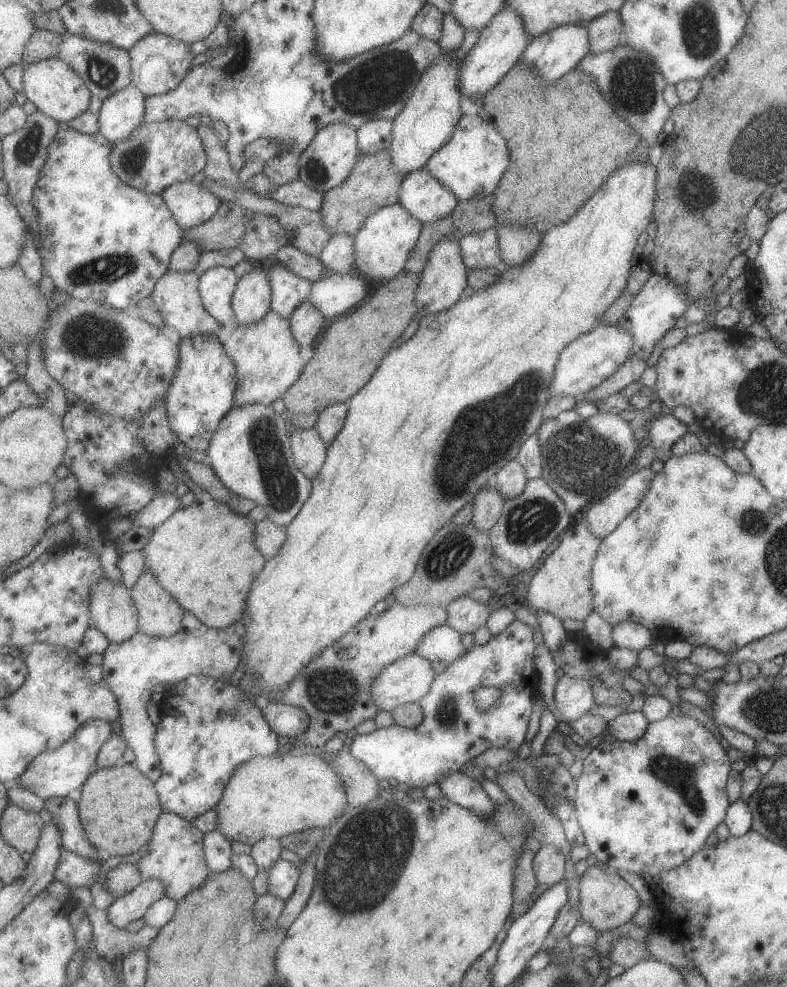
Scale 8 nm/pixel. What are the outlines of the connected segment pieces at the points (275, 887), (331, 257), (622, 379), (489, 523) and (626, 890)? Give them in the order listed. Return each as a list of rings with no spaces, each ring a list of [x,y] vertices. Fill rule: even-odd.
[[[280,860],[269,872],[269,892],[289,901],[298,888],[302,873],[303,869],[294,862]]]
[[[334,235],[320,260],[330,273],[342,275],[358,273],[355,245],[354,236]]]
[[[632,355],[628,357],[628,360],[607,381],[604,381],[602,385],[598,385],[590,391],[586,400],[590,403],[596,403],[600,400],[608,399],[612,391],[620,392],[629,384],[640,380],[642,374],[648,368],[647,361],[638,358],[638,356]]]
[[[495,486],[487,487],[478,494],[475,501],[475,517],[472,522],[480,531],[491,533],[500,523],[507,502]]]
[[[598,865],[591,866],[580,880],[580,905],[583,918],[592,924],[592,928],[599,932],[614,930],[622,924],[630,922],[630,918],[642,906],[638,892],[621,876],[612,876],[611,870],[602,870]]]

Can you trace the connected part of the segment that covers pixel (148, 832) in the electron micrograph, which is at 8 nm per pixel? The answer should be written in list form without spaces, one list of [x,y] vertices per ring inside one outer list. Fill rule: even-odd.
[[[136,763],[100,768],[84,786],[79,809],[90,842],[105,857],[125,858],[151,844],[155,828],[165,810],[156,781],[139,770]]]

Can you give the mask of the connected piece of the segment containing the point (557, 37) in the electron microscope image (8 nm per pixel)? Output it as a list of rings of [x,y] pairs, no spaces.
[[[565,25],[552,33],[536,37],[535,41],[523,55],[521,62],[533,67],[546,83],[559,82],[564,76],[572,73],[591,54],[589,28],[586,25]]]

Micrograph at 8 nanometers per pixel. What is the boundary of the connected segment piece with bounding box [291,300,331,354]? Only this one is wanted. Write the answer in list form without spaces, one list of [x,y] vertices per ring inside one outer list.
[[[309,300],[296,310],[291,322],[296,338],[308,354],[313,351],[320,334],[326,330],[326,324],[331,324]]]

